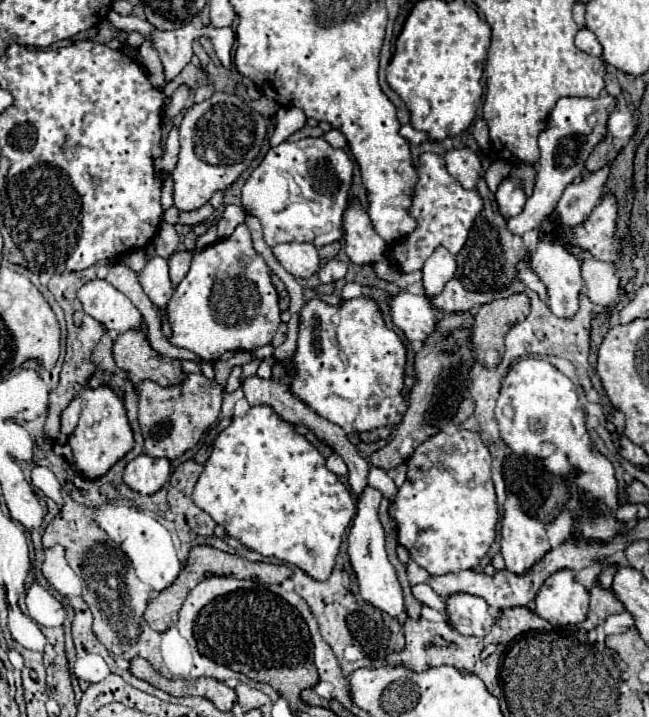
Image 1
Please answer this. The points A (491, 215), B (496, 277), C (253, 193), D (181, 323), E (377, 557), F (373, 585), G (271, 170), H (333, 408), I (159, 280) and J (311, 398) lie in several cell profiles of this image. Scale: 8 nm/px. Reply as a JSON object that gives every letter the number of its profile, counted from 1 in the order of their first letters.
{"A":1,"B":1,"C":2,"D":3,"E":4,"F":4,"G":2,"H":5,"I":6,"J":5}

